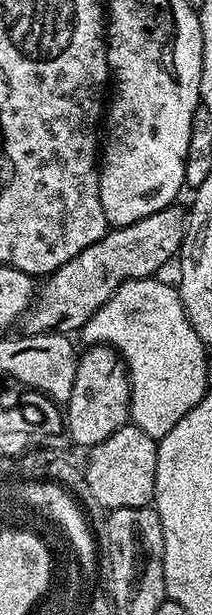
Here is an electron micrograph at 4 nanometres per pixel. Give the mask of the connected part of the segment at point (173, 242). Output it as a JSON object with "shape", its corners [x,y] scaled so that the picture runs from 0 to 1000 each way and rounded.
{"shape":[[[844,332],[788,335],[684,358],[604,367],[509,372],[458,397],[401,403],[344,423],[288,429],[278,439],[217,447],[179,467],[146,502],[108,512],[108,543],[307,543],[387,538],[439,507],[491,498],[580,459],[651,452],[726,452],[788,424],[821,421],[858,403],[877,380],[882,348]]]}

